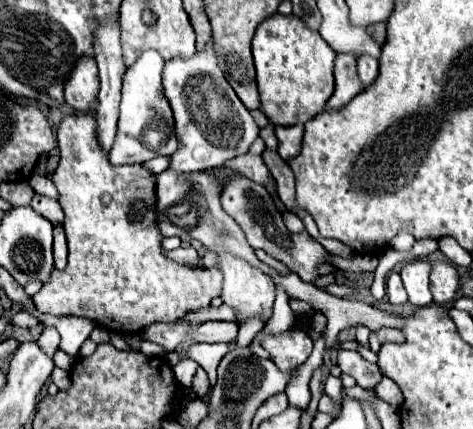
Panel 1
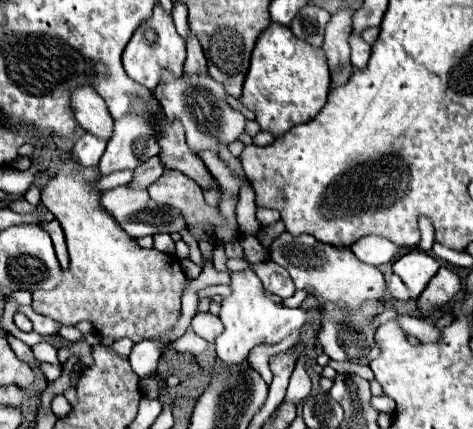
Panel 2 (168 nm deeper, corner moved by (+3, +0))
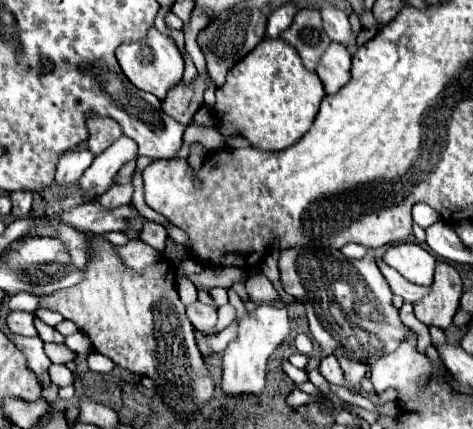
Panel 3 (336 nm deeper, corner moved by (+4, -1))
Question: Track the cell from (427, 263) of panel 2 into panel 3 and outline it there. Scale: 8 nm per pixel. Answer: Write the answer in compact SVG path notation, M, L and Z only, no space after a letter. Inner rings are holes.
M404 241L388 247L384 253L384 261L416 285L432 285L436 259L418 243Z

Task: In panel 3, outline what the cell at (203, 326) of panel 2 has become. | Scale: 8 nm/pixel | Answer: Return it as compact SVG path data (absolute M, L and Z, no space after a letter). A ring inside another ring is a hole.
M200 301L186 305L186 313L188 313L188 319L192 321L192 325L202 329L202 331L212 331L214 325L216 325L216 319L218 319L216 307L214 305L204 305Z

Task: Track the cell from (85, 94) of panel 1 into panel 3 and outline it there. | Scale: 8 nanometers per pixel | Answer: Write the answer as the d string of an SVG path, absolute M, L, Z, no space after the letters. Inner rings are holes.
M90 117L88 131L90 131L88 149L90 153L94 153L94 157L98 157L106 147L110 147L118 137L124 135L120 125L108 117Z

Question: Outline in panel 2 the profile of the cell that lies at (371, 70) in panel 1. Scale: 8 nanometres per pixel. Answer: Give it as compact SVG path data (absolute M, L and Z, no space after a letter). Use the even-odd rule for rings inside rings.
M351 34L351 62L355 68L365 68L367 66L367 60L371 56L371 46L367 42L363 42L361 36L355 36Z

